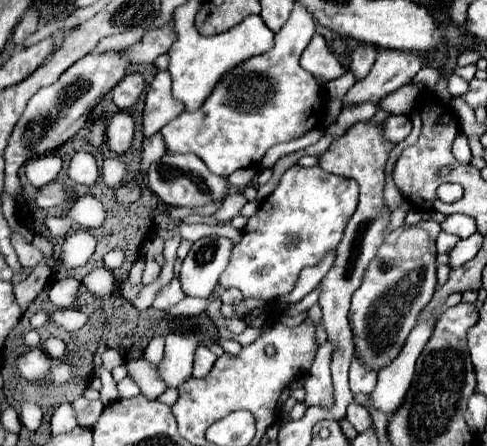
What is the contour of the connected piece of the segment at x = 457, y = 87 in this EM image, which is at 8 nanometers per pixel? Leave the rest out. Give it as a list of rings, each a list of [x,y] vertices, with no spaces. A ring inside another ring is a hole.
[[[450,73],[450,75],[448,75],[448,93],[450,93],[452,97],[464,95],[464,93],[466,93],[466,87],[468,87],[468,83],[466,83],[462,77],[458,77],[456,73]]]

